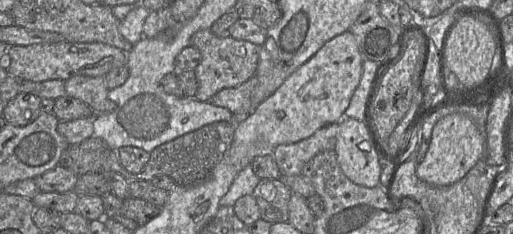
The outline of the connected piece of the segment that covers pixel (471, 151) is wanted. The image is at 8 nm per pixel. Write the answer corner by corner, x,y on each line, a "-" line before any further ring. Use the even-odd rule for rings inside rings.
449,114
435,124
429,148
416,169
416,175
430,185
448,186
461,180
484,156
485,132
467,116

